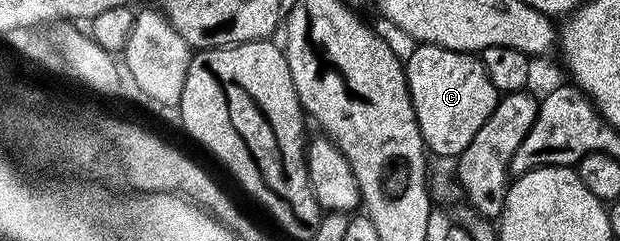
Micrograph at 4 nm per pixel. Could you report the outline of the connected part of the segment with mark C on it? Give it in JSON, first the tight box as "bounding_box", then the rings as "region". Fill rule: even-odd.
{"bounding_box":[406,44,500,158],"region":[[[419,44],[411,52],[411,57],[406,57],[407,85],[415,111],[415,121],[423,135],[428,149],[439,156],[451,156],[457,158],[473,142],[477,130],[485,126],[485,118],[493,114],[493,110],[499,101],[500,92],[495,89],[489,74],[485,70],[482,59],[470,52],[458,52],[442,48],[436,44]]]}

